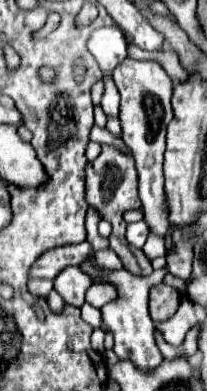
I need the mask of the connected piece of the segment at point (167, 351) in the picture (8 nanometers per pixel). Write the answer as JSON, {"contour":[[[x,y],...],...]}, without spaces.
{"contour":[[[156,331],[156,345],[158,345],[158,349],[160,349],[160,353],[162,353],[164,359],[174,359],[174,357],[178,357],[176,347],[168,345],[168,343],[164,341],[164,337],[162,337],[158,331]]]}

